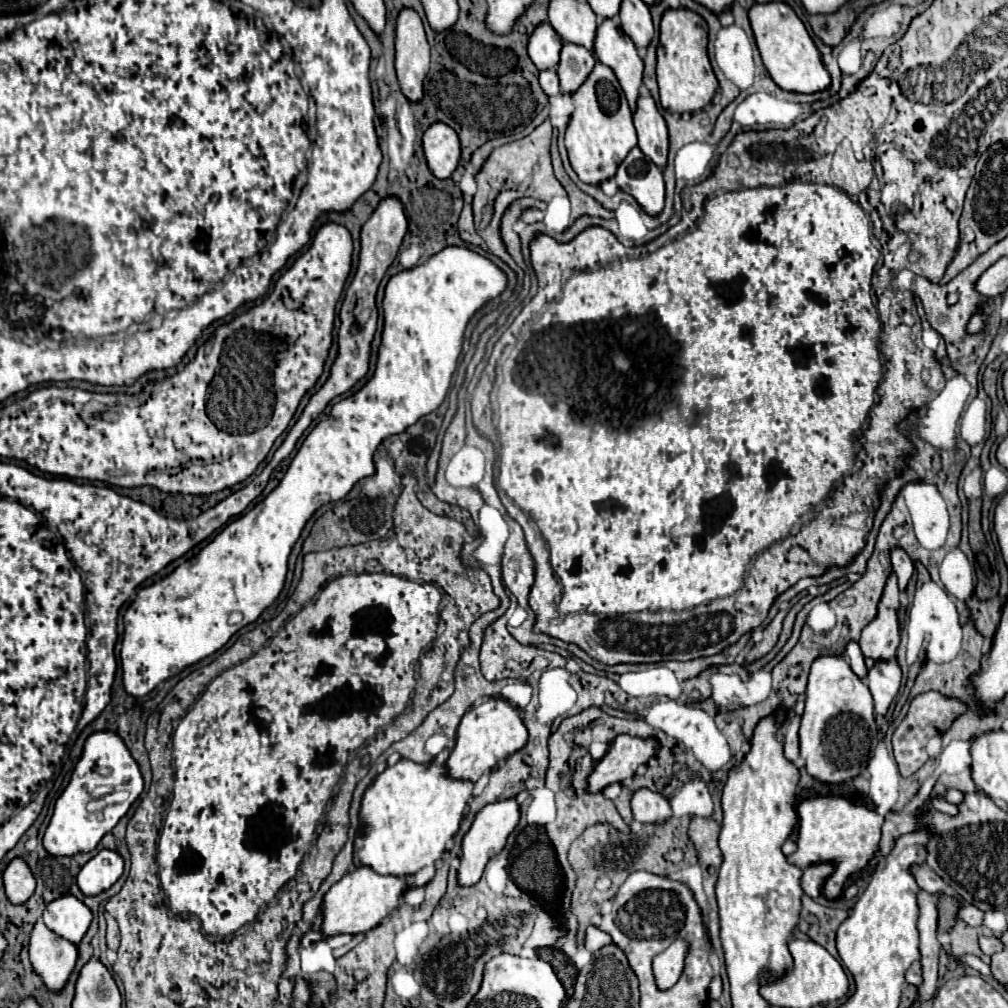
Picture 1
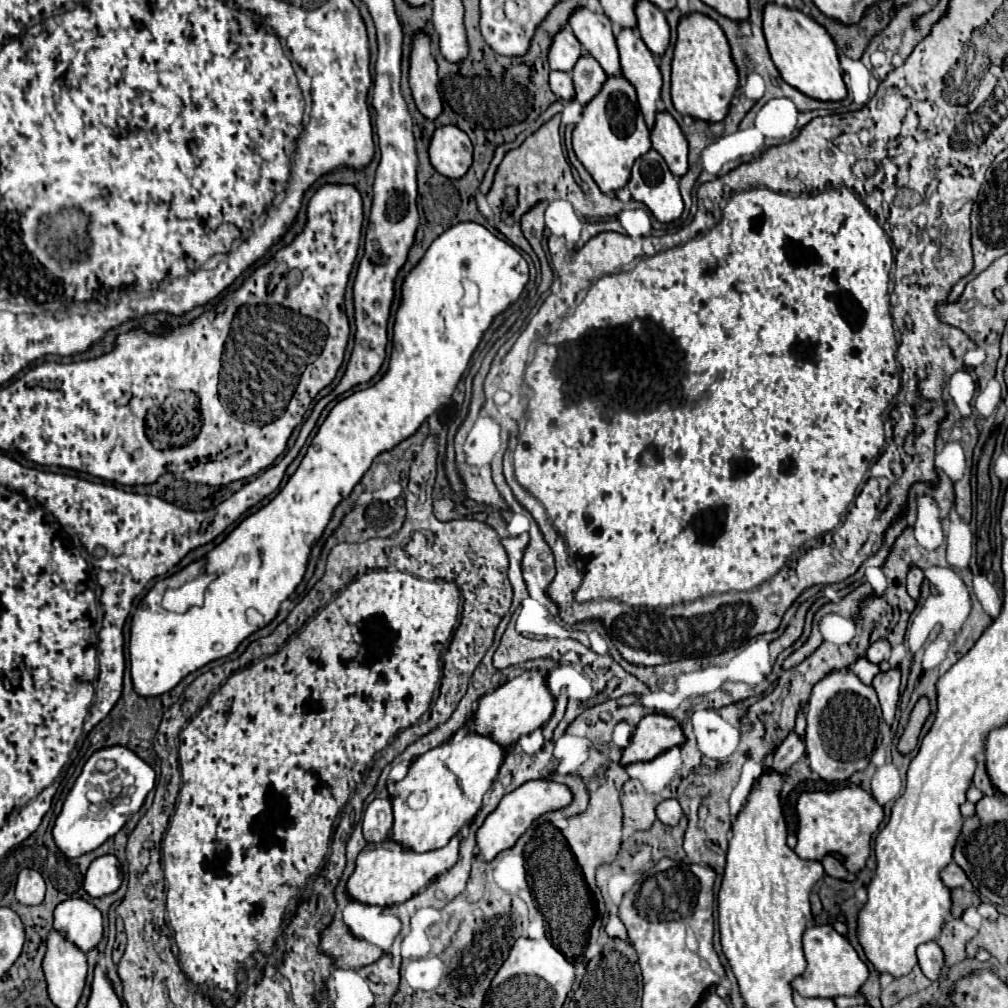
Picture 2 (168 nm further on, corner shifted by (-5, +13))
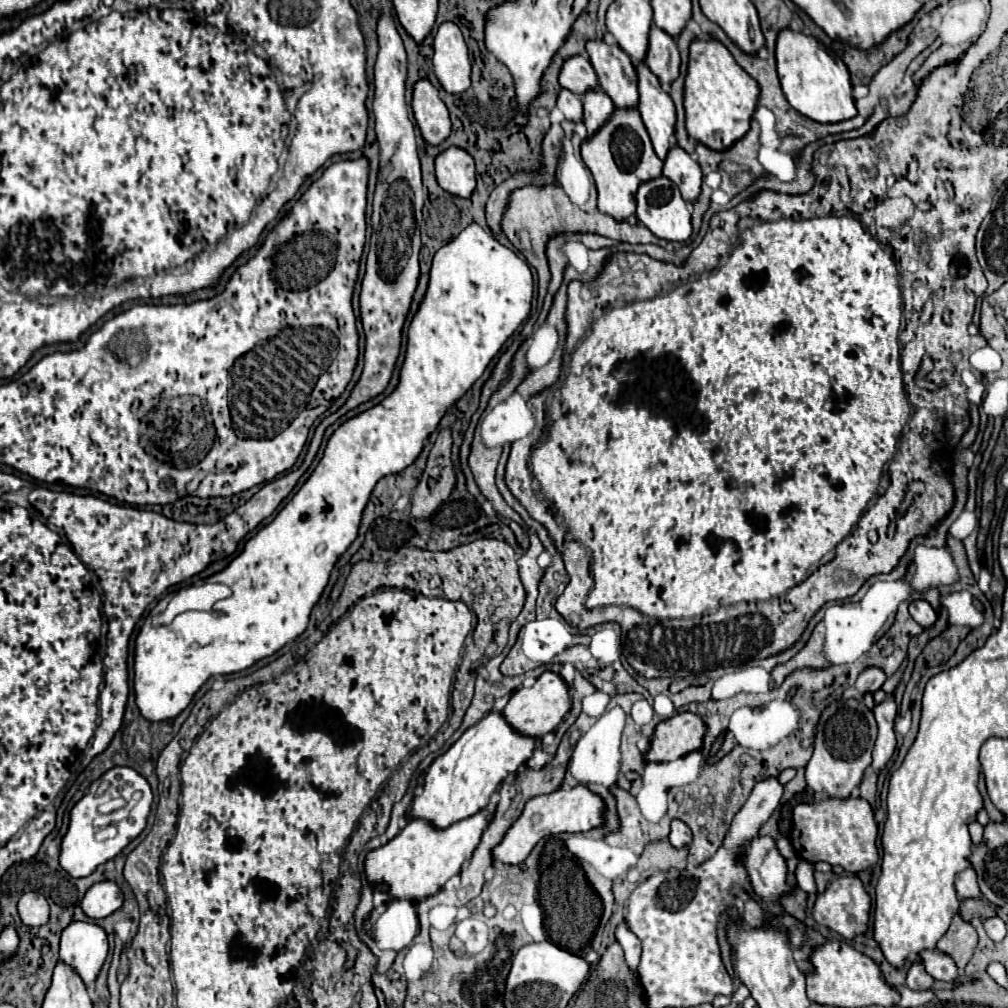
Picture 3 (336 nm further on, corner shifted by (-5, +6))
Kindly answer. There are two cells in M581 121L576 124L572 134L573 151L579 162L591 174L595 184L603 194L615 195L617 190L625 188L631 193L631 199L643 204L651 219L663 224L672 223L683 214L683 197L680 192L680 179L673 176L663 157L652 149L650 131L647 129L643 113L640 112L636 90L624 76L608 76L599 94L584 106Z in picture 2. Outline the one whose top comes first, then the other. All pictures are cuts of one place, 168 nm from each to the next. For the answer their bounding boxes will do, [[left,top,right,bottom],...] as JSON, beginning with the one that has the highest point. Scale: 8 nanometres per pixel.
[[572,76,652,195],[626,149,683,224]]

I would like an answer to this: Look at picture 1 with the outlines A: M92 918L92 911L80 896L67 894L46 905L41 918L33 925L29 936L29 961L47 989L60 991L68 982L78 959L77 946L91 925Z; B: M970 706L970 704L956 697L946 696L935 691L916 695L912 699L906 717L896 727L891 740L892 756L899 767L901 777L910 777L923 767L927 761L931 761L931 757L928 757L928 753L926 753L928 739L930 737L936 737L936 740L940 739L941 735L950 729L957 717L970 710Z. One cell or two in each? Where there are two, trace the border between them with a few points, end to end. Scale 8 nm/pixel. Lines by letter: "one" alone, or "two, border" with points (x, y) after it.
A: two, border (42, 918), (43, 922), (59, 936), (63, 936), (77, 945)
B: one

